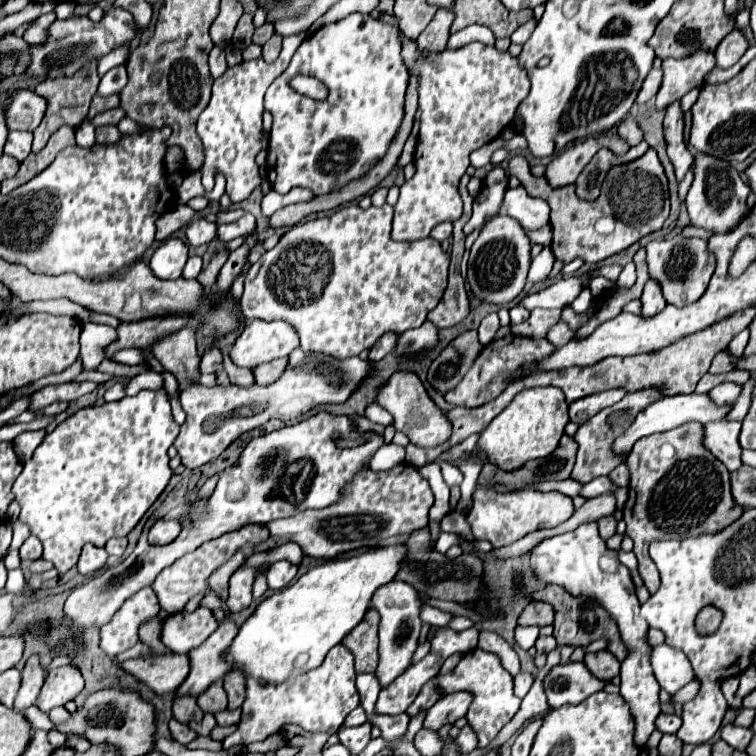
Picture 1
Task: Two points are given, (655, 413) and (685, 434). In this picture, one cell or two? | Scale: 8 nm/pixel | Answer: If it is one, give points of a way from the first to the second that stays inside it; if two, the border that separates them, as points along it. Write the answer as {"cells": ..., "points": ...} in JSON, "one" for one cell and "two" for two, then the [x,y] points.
{"cells":"two","points":[[634,447],[644,437],[653,434],[663,434],[663,432],[668,432],[670,429],[675,429],[686,423],[696,422],[701,423],[703,426]]}

